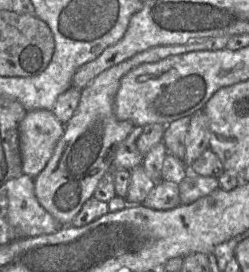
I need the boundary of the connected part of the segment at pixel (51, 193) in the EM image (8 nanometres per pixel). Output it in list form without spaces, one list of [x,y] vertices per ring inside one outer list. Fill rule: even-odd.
[[[232,36],[201,38],[183,45],[149,48],[103,71],[83,88],[78,107],[65,125],[64,133],[57,142],[52,157],[34,178],[35,195],[41,206],[62,226],[68,226],[84,203],[93,197],[102,176],[107,171],[113,170],[113,158],[117,147],[135,127],[130,121],[118,120],[114,113],[114,100],[120,81],[130,70],[141,64],[158,62],[170,56],[226,49],[230,37]]]

